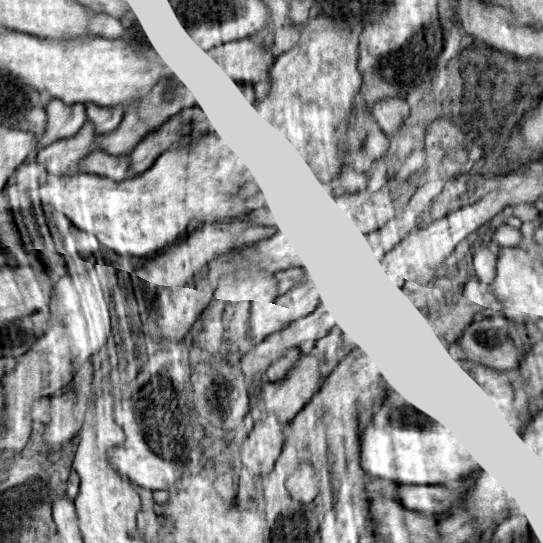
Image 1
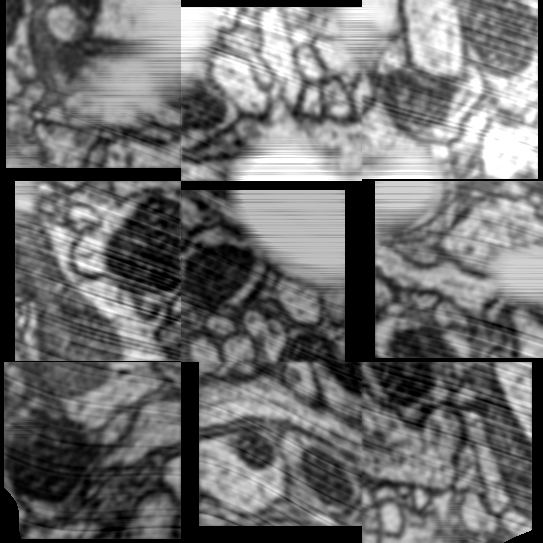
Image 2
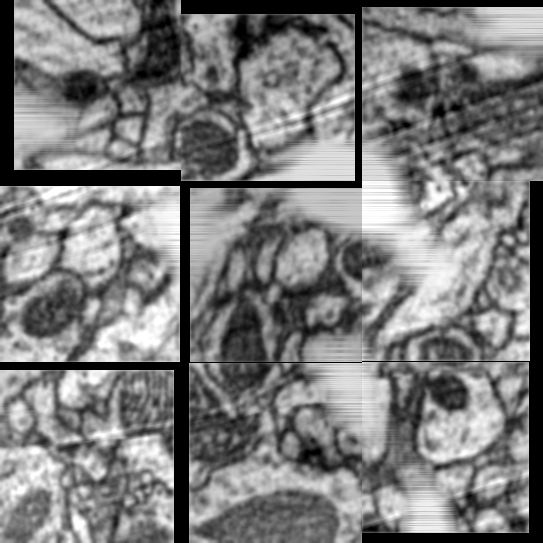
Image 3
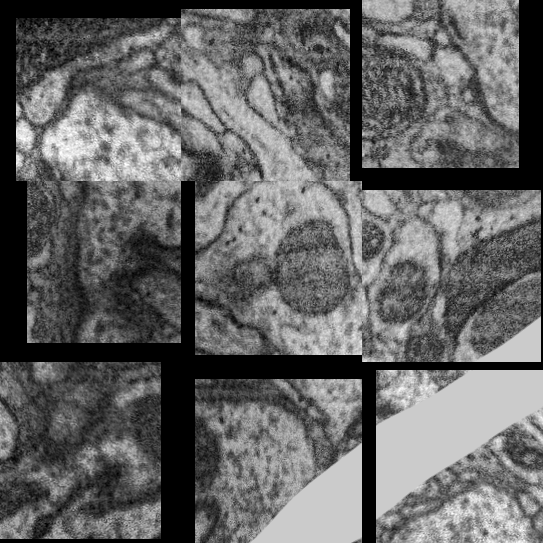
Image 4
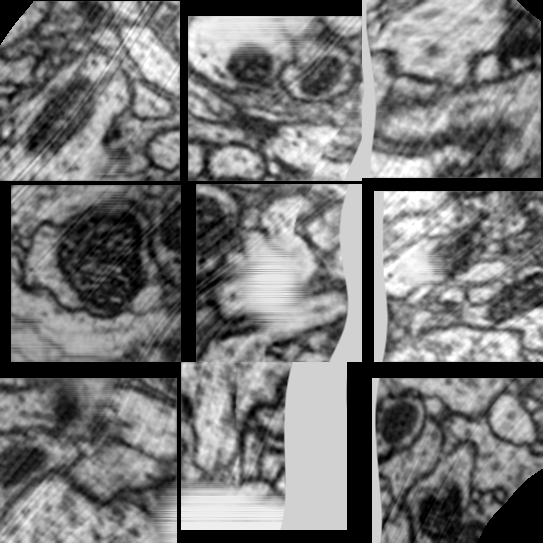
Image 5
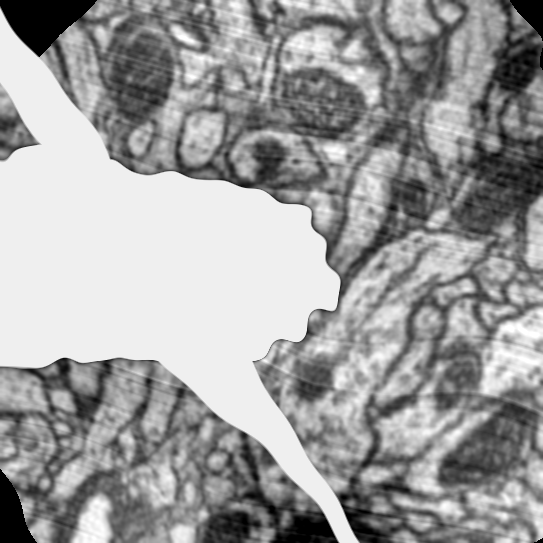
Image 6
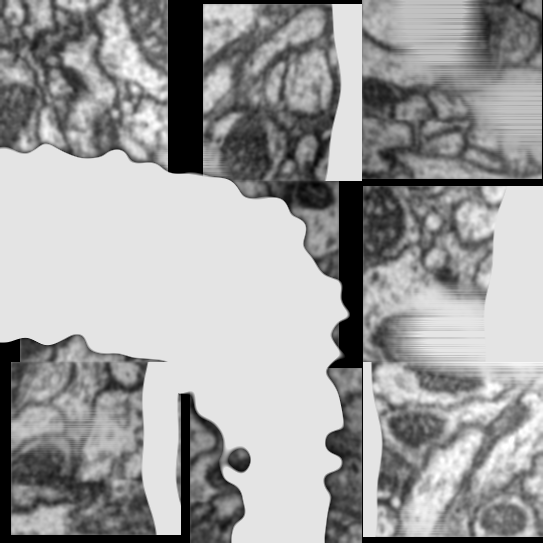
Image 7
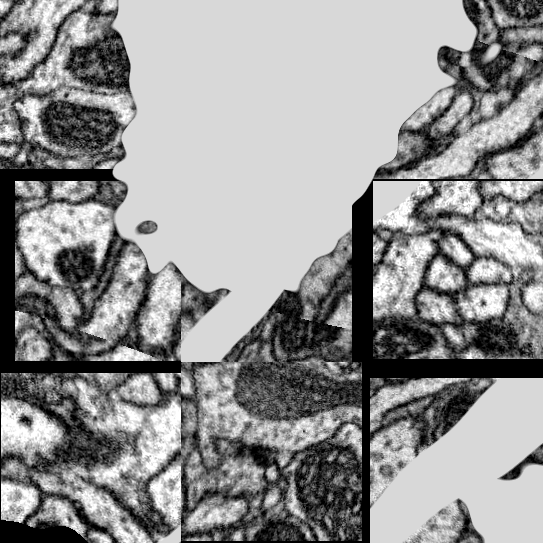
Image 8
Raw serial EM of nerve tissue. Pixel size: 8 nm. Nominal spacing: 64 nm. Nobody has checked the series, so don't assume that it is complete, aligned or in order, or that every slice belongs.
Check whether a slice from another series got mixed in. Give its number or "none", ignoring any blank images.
4

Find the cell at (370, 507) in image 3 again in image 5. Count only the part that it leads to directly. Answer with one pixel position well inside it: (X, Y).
(109, 36)

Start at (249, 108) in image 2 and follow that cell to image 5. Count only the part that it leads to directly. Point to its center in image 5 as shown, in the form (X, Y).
(124, 464)

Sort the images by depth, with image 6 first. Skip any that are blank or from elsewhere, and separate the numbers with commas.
6, 1, 5, 7, 3, 8, 2

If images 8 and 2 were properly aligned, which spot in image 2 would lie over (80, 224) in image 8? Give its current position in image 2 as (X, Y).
(211, 458)

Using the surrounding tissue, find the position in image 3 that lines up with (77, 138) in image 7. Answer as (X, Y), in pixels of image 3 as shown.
(94, 538)

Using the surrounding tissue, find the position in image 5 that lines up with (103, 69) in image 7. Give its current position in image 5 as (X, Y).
(22, 275)

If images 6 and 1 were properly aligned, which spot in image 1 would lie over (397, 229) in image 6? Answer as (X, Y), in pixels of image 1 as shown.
(124, 260)

